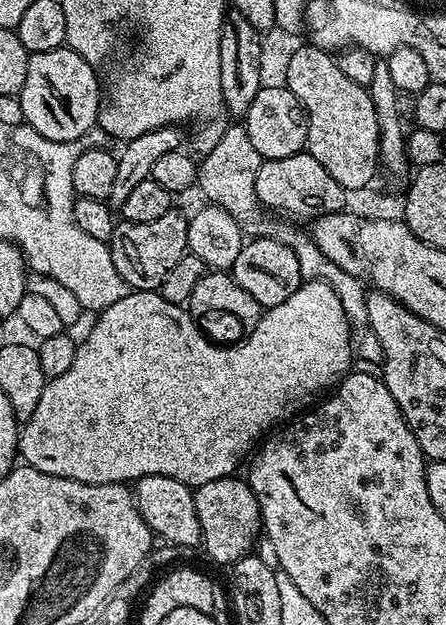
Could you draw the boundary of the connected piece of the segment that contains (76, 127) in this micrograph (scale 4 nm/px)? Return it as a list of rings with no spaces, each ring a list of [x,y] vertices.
[[[66,45],[45,53],[30,53],[29,74],[18,93],[23,122],[49,141],[71,143],[80,139],[99,122],[101,79],[95,75],[96,68]]]

